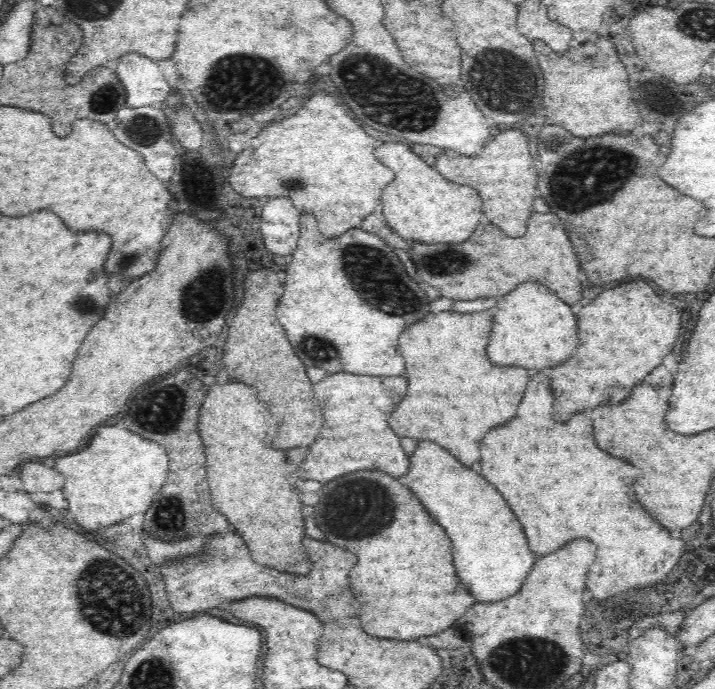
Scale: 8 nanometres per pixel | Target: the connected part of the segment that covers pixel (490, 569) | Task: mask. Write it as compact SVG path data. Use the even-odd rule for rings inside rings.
M422 440L409 456L408 472L397 479L426 506L452 540L454 566L476 602L502 600L516 594L536 562L524 530L502 494L436 442Z

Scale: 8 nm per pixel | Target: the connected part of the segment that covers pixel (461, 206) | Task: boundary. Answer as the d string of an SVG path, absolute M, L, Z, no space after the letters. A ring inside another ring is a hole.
M384 142L376 150L376 158L392 168L395 174L394 181L383 190L380 200L384 204L387 227L403 239L426 244L460 244L472 236L482 216L482 200L474 188L443 178L434 166L428 166L400 142Z

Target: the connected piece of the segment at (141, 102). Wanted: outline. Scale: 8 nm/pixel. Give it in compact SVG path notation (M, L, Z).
M126 53L112 67L126 89L128 107L164 106L172 87L154 60L142 54Z

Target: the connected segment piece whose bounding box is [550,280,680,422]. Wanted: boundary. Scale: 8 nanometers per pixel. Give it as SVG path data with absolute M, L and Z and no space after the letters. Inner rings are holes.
M644 280L638 282L628 282L622 286L616 286L612 290L602 292L594 302L584 306L578 314L578 328L580 328L580 338L584 340L578 350L578 358L572 358L556 368L552 368L552 392L554 392L554 420L556 422L566 422L572 418L572 414L582 412L586 408L596 408L606 396L612 402L622 402L628 398L630 390L636 386L638 380L644 380L658 364L662 364L664 356L672 352L674 342L678 340L680 334L680 312L676 306L664 302ZM602 380L612 380L618 384L618 388L608 388L608 382Z

